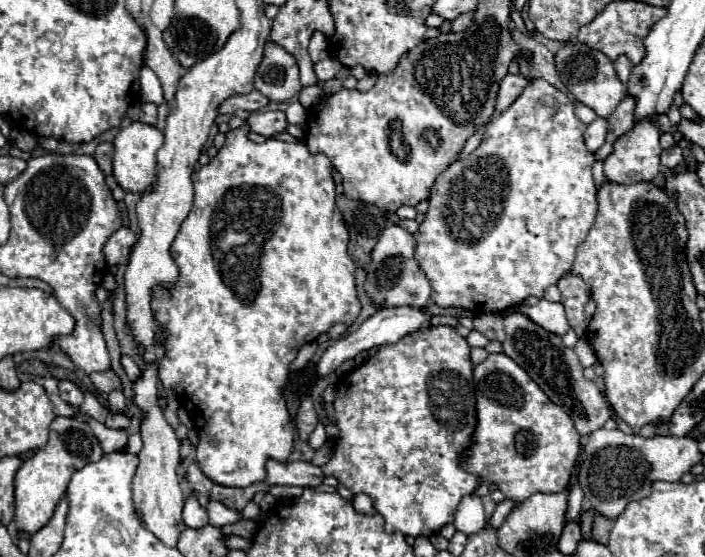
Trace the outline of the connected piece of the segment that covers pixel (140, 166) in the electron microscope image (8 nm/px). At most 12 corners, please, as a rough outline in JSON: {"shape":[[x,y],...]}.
{"shape":[[131,122],[115,136],[113,176],[125,192],[157,182],[163,132]]}

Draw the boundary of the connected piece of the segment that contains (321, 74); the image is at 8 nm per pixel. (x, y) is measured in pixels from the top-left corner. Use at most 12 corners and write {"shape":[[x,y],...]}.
{"shape":[[325,58],[315,64],[319,82],[335,78],[341,62]]}

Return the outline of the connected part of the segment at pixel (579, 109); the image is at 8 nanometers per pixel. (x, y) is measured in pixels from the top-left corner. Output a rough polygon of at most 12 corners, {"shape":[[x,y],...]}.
{"shape":[[575,102],[575,114],[589,124],[599,118],[591,108]]}

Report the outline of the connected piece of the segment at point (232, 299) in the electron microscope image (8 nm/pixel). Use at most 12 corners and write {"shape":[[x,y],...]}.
{"shape":[[247,124],[155,290],[203,474],[287,462],[305,342],[361,310],[333,168]]}

